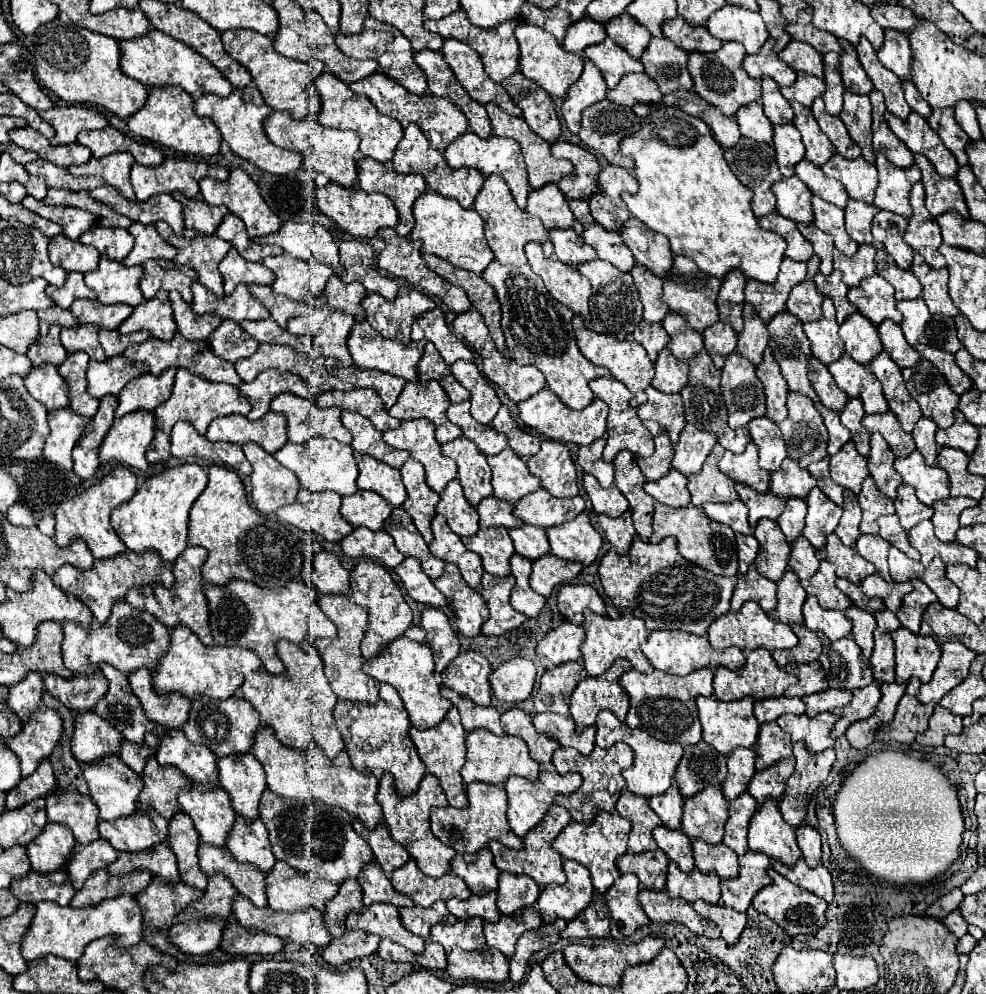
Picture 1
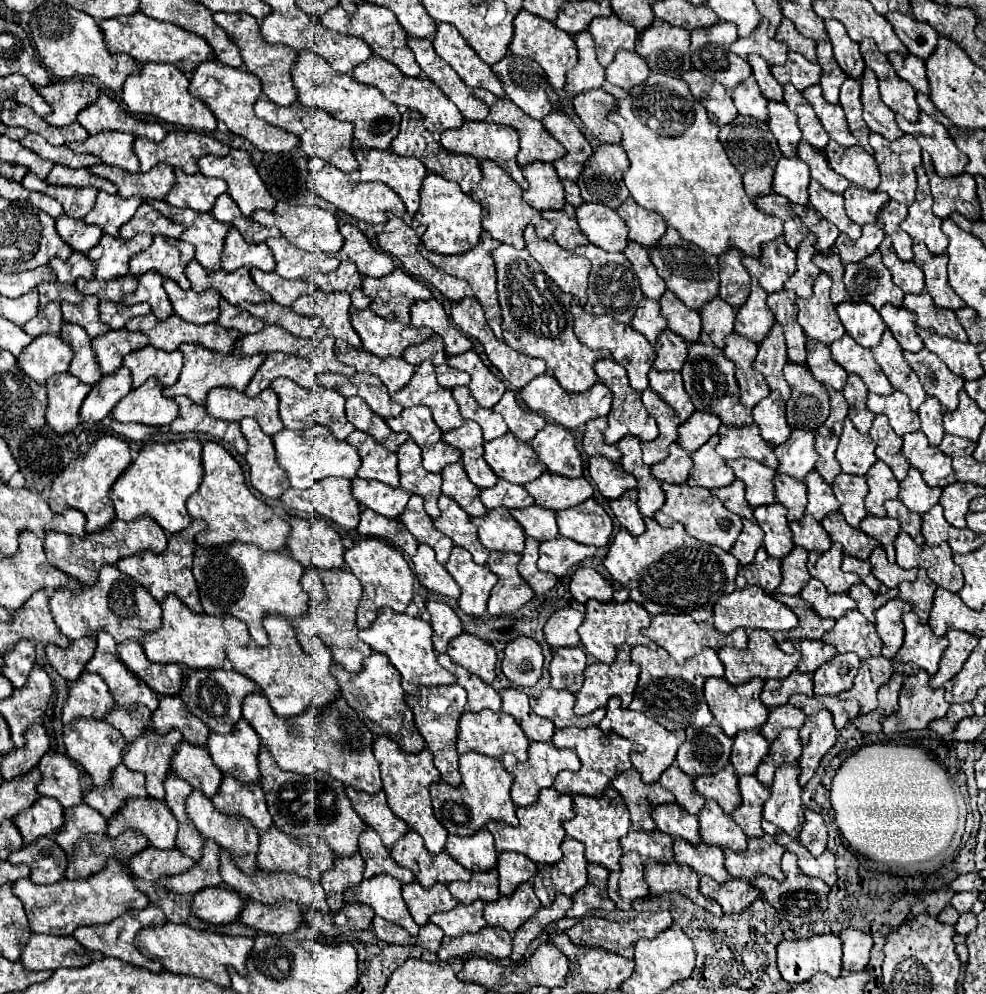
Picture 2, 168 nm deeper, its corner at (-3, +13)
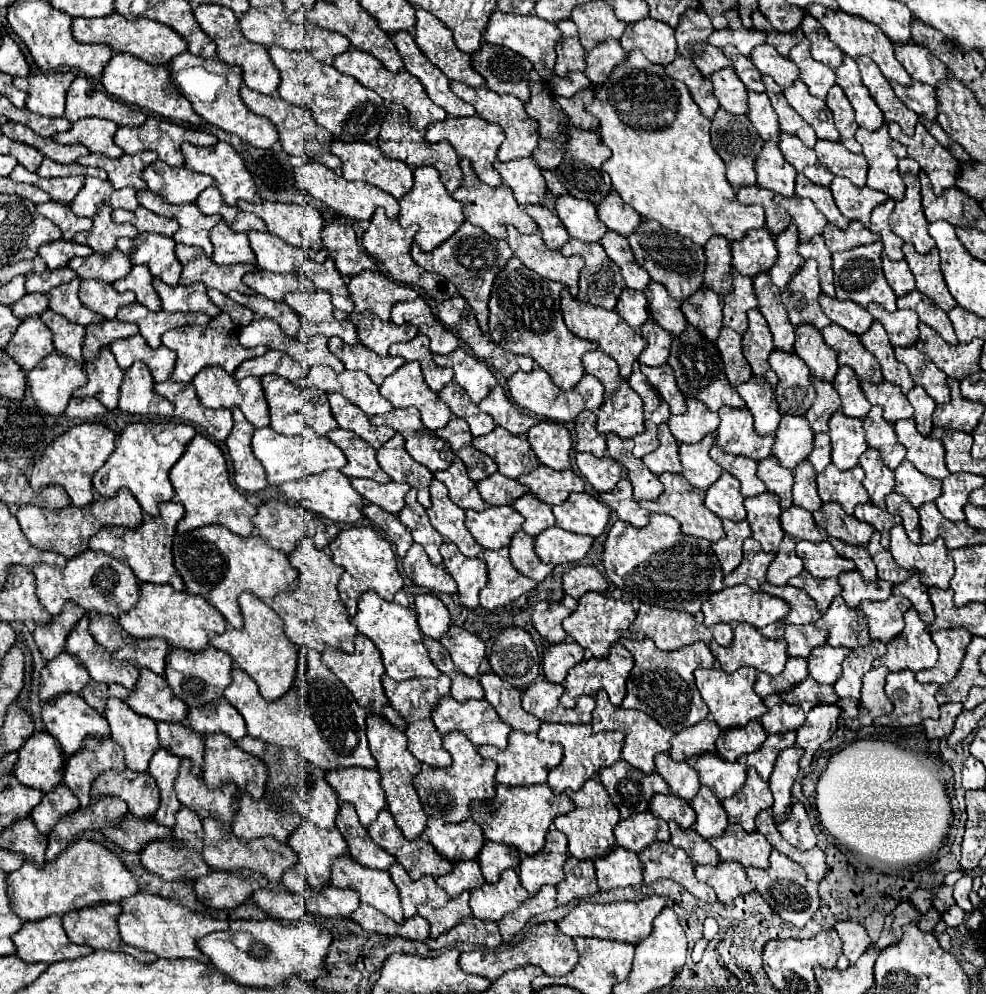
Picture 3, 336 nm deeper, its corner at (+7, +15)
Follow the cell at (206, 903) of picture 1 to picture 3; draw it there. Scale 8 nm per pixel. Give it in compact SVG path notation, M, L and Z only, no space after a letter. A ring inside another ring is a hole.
M180 808L176 824L172 828L172 842L168 844L166 840L154 840L154 844L146 844L146 848L142 848L140 852L142 866L164 880L198 880L210 874L210 866L206 866L206 862L202 860L202 838L204 830L200 816L190 808Z

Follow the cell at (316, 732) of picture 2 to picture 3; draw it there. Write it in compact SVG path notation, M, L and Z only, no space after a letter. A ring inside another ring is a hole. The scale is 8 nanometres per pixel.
M304 646L300 648L300 658L304 660L304 672L300 672L292 688L274 702L266 702L260 696L256 682L246 672L236 666L232 668L232 682L224 690L224 696L244 716L248 734L264 742L294 748L324 772L348 766L376 768L376 760L370 754L366 740L366 708L354 702L354 696L330 668L322 664L316 650Z

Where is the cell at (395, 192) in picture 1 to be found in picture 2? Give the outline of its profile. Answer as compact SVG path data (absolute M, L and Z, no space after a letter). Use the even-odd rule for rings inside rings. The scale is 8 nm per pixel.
M360 146L354 150L360 164L360 180L378 178L388 184L404 202L408 216L414 216L420 204L420 186L426 176L426 168L416 158L402 158L392 150L374 150Z

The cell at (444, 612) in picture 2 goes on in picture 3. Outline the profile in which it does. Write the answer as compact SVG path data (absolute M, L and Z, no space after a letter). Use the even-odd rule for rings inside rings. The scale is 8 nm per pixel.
M432 594L416 596L416 612L420 630L434 640L440 640L440 636L450 628L448 608Z

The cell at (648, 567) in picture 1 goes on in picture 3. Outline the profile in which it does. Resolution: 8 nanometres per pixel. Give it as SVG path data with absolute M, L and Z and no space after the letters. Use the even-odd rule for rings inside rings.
M650 514L648 520L644 528L614 522L604 542L606 576L624 592L624 600L696 614L712 592L724 588L724 574L710 542L686 536L672 516Z

